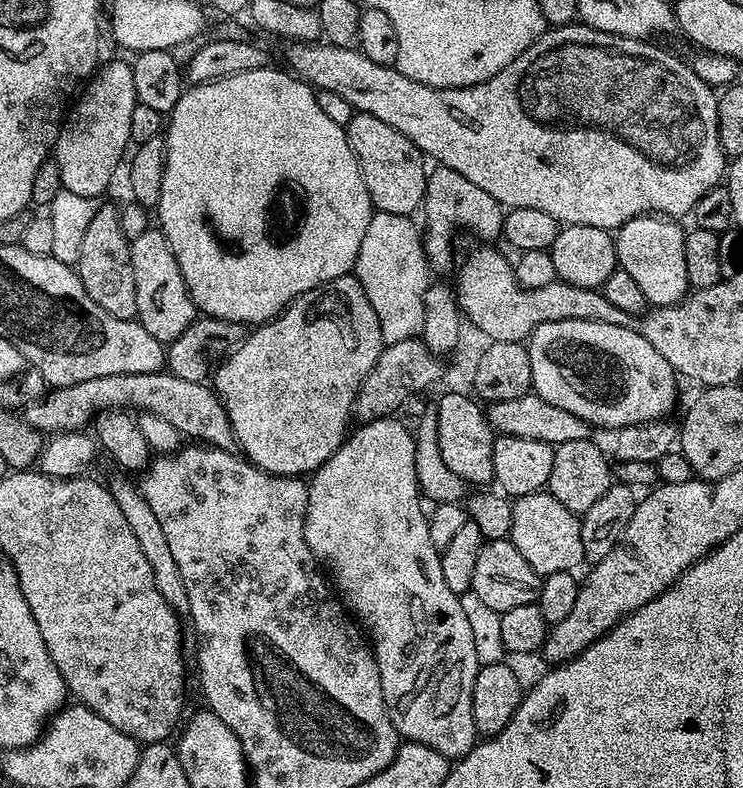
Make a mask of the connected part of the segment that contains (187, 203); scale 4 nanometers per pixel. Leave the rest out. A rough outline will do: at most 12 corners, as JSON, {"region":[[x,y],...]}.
{"region":[[185,87],[158,227],[203,315],[267,324],[374,213],[316,92]]}

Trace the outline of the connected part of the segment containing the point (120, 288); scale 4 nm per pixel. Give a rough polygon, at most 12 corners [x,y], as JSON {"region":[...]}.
{"region":[[97,207],[74,266],[86,294],[135,320],[132,245],[120,208]]}

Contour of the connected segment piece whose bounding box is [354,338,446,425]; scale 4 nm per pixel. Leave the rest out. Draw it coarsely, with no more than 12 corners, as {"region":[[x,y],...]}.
{"region":[[420,338],[380,352],[356,395],[357,425],[395,417],[439,385],[441,357]]}

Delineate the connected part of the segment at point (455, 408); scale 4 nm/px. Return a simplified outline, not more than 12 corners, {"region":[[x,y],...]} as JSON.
{"region":[[445,391],[442,462],[465,485],[496,478],[494,433],[469,393]]}

